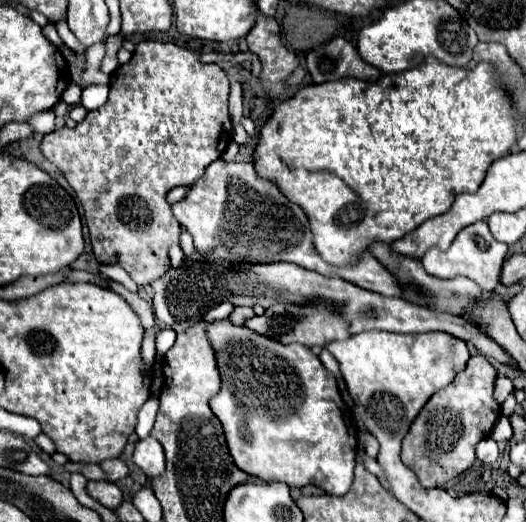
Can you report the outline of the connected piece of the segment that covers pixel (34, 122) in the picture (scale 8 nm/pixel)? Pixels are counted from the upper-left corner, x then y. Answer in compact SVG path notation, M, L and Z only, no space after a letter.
M50 109L50 111L42 111L42 113L32 115L32 117L28 119L28 125L30 125L34 131L42 133L42 135L52 133L52 131L54 131L54 111Z

